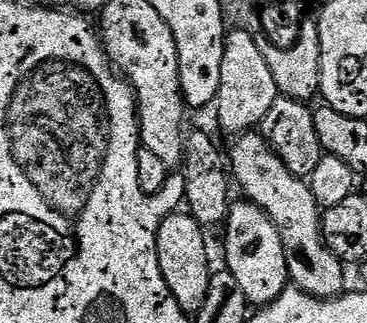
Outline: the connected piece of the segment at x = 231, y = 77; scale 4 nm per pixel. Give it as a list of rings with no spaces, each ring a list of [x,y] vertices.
[[[232,29],[224,39],[222,83],[218,86],[218,95],[214,102],[221,131],[239,135],[255,130],[262,119],[266,119],[266,111],[270,111],[274,99],[279,96],[274,74],[271,73],[266,58],[262,56],[262,51],[258,51],[256,37],[241,29]]]

